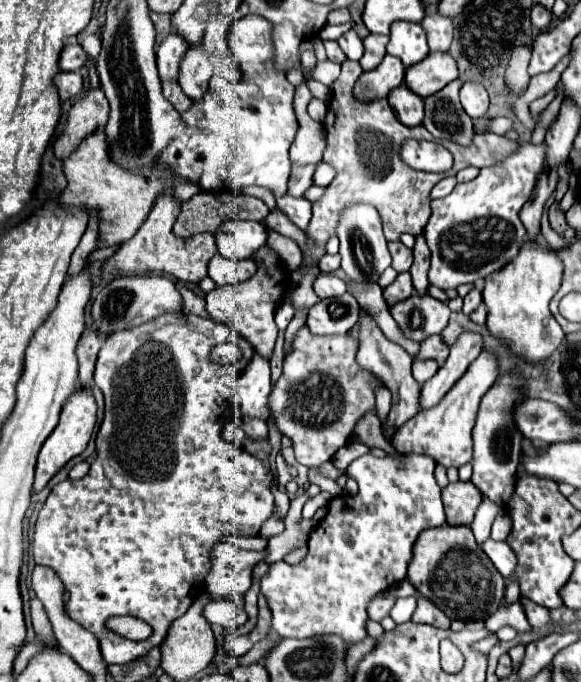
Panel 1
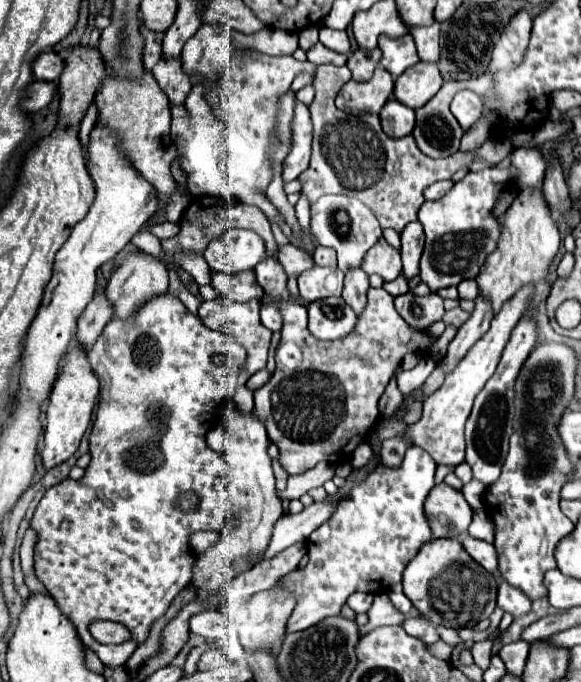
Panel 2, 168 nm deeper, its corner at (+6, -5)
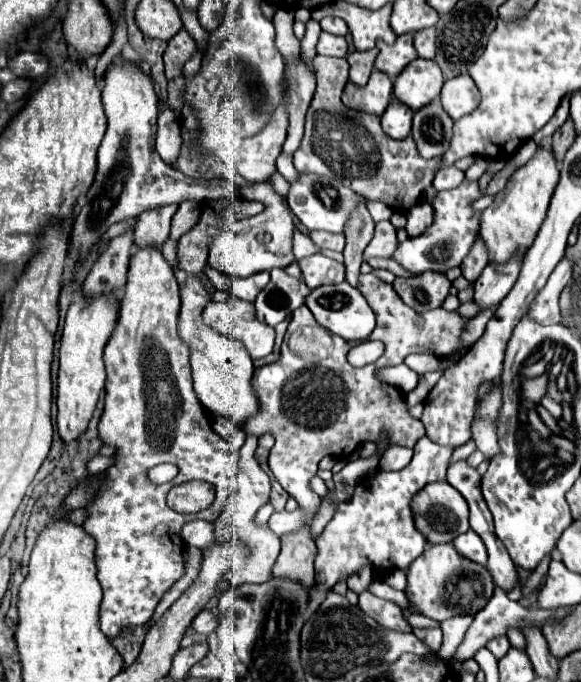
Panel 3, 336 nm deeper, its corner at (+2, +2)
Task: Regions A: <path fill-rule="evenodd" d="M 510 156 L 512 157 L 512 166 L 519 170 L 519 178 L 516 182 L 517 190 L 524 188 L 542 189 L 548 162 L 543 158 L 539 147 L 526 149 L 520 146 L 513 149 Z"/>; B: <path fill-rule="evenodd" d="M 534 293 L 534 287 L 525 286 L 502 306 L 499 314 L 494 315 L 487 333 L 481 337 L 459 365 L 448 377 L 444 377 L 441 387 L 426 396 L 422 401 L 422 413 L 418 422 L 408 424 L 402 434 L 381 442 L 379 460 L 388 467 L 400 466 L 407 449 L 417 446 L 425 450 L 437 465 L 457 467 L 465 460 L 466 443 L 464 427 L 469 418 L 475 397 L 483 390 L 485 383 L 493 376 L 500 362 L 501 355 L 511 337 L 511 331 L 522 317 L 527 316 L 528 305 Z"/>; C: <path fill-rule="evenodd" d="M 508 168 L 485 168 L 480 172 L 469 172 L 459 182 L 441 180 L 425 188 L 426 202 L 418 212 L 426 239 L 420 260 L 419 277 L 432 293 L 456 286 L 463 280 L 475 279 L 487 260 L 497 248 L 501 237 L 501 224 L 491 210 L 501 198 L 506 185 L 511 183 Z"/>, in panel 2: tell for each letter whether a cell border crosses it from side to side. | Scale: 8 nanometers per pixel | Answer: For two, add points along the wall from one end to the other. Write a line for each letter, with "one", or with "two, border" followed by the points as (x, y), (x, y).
A: one
B: one
C: two, border (454, 183), (445, 195), (426, 201)

